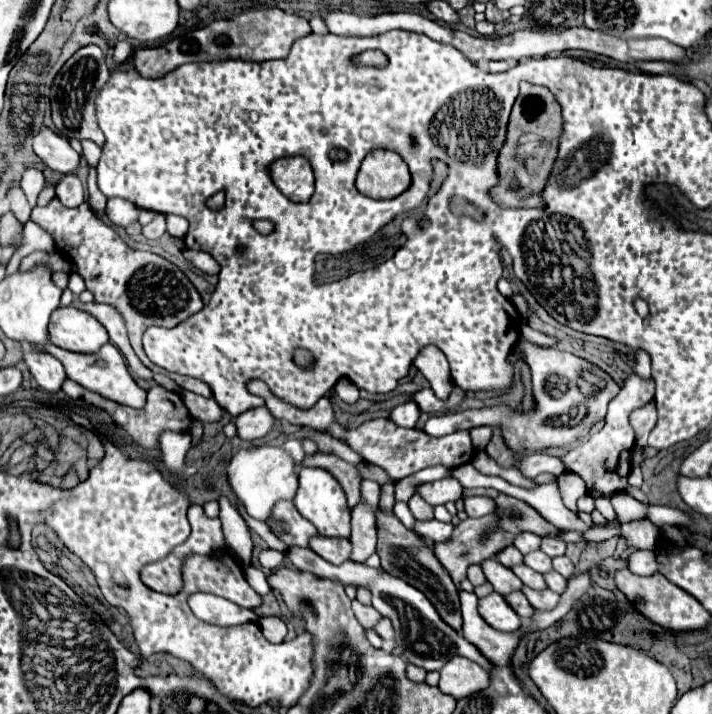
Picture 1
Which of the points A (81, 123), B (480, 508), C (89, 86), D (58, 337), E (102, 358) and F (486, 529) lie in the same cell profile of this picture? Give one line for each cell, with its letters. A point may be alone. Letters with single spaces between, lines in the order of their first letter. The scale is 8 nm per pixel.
A C
B
D
E
F

